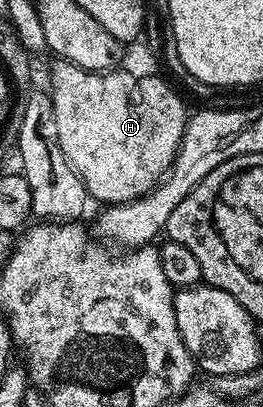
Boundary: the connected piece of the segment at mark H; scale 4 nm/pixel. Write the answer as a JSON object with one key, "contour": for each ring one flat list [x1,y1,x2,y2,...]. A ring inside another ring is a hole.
{"contour":[[57,60,54,63,48,89,55,108,55,128,59,128,59,148,63,148,63,156,67,156,71,168,81,177,86,195,105,206,118,206,155,189,168,174,185,135,184,100,161,76,140,79,122,68,90,72,70,62]]}

